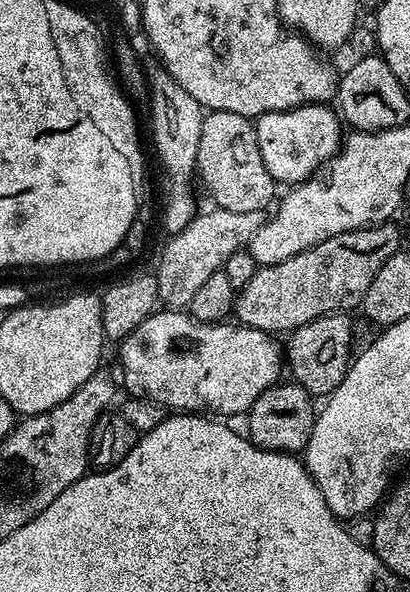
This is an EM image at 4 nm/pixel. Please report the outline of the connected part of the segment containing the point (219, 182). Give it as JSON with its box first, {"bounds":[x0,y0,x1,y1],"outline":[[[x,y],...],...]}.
{"bounds":[195,110,277,212],"outline":[[[212,110],[204,113],[201,124],[201,140],[197,147],[195,162],[198,181],[203,181],[205,189],[211,193],[211,198],[216,207],[229,212],[253,212],[263,210],[266,202],[271,197],[276,197],[277,183],[269,176],[265,168],[265,160],[261,160],[261,148],[257,148],[257,132],[252,119],[245,116],[237,116],[237,112],[221,112]]]}

